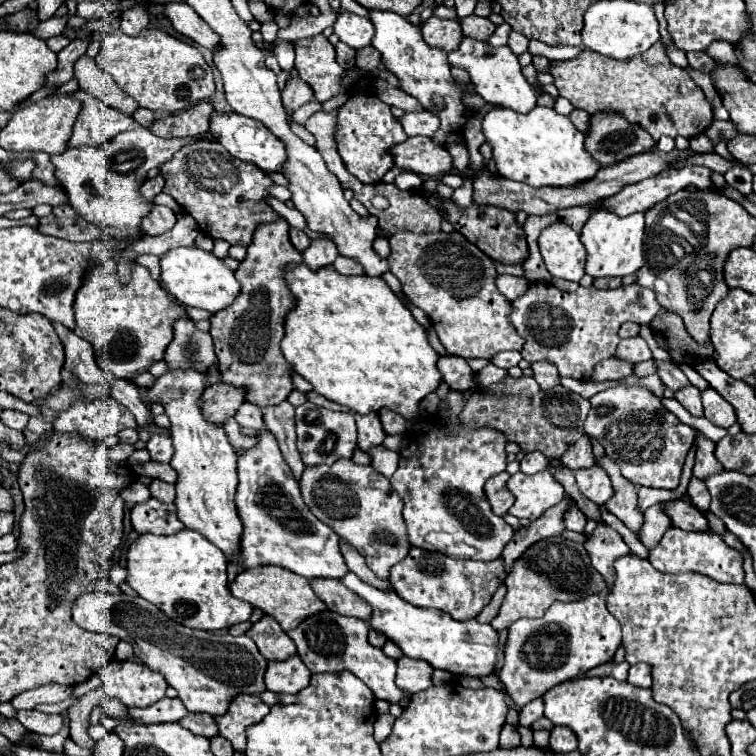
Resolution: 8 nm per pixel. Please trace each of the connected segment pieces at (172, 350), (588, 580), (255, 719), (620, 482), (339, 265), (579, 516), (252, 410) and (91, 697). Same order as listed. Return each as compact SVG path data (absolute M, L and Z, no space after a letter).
M189 319L175 321L175 337L165 351L165 361L169 363L169 369L189 365L195 365L197 369L211 367L217 361L211 335L197 331L195 323Z
M561 535L541 539L537 545L531 545L511 567L509 577L505 579L507 595L501 603L497 617L491 621L493 629L511 627L517 619L523 617L543 617L553 601L579 601L587 595L603 591L607 585L603 577L593 569L589 555L583 545L573 543Z
M241 693L231 699L227 713L217 715L219 735L229 739L237 751L245 749L245 727L259 723L269 713L269 707L259 699L259 695Z
M603 457L599 461L599 465L607 471L607 475L611 477L613 487L615 487L615 495L611 497L611 501L605 503L605 507L613 515L617 515L631 531L637 533L643 523L643 513L637 511L637 485L633 485L625 477L621 477L619 467L609 457Z
M339 255L339 257L335 259L333 267L335 267L339 273L343 273L343 275L361 275L361 273L363 273L361 265L357 265L357 261L353 261L351 257L341 257L341 255Z
M571 501L571 503L569 503L569 513L565 513L565 527L571 529L571 531L579 531L579 533L583 533L585 523L587 523L585 515L579 511L577 503Z
M247 401L237 409L235 413L235 421L241 425L241 427L253 427L253 429L265 429L265 423L263 423L263 415L261 415L261 409L255 407L255 405L249 405Z
M95 689L95 691L89 691L85 693L71 709L69 709L69 717L71 717L71 739L83 747L83 749L89 749L93 751L93 745L95 741L89 737L87 729L89 729L89 715L91 715L91 709L95 705L99 705L101 701L105 699L105 691L103 689Z

